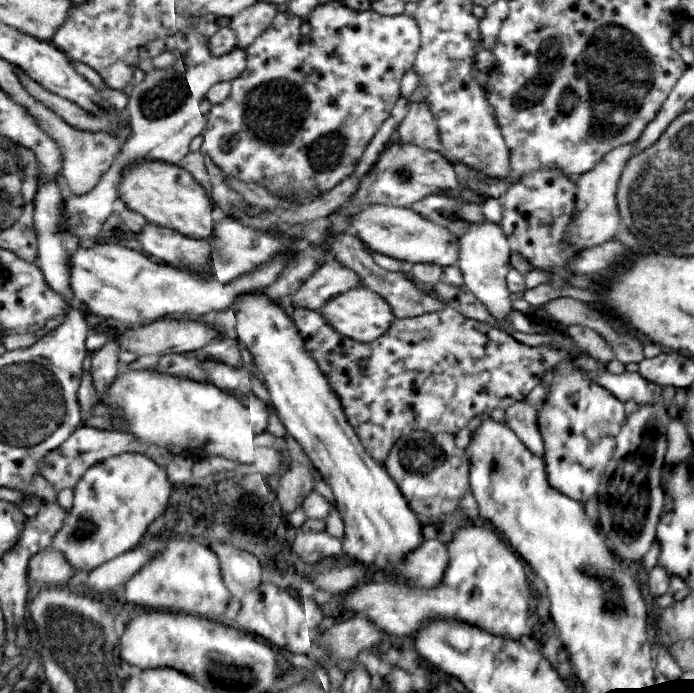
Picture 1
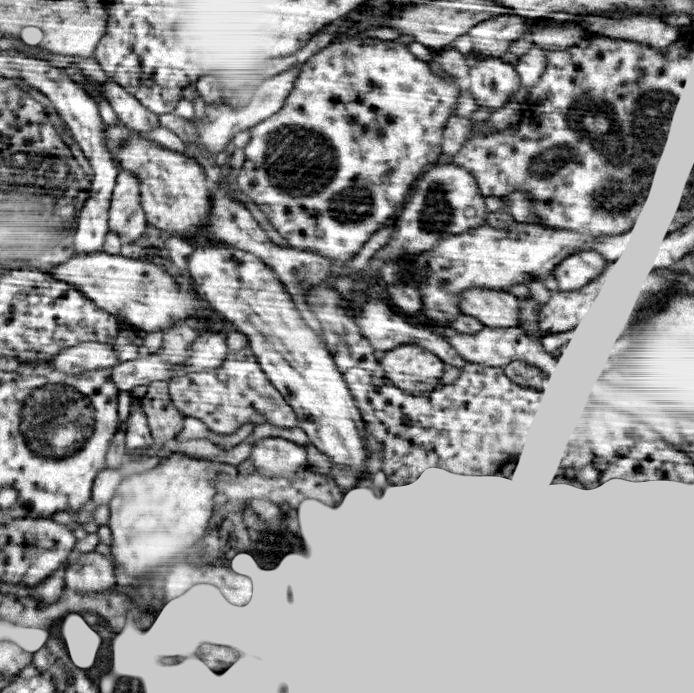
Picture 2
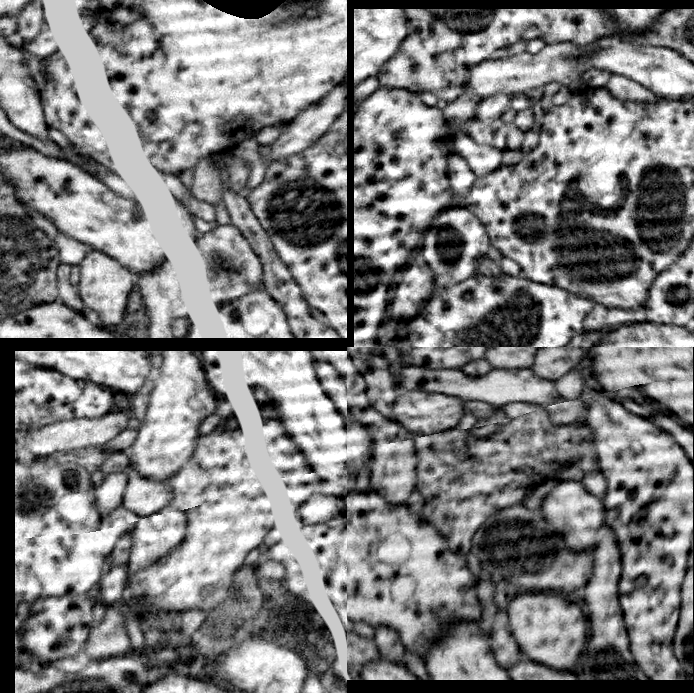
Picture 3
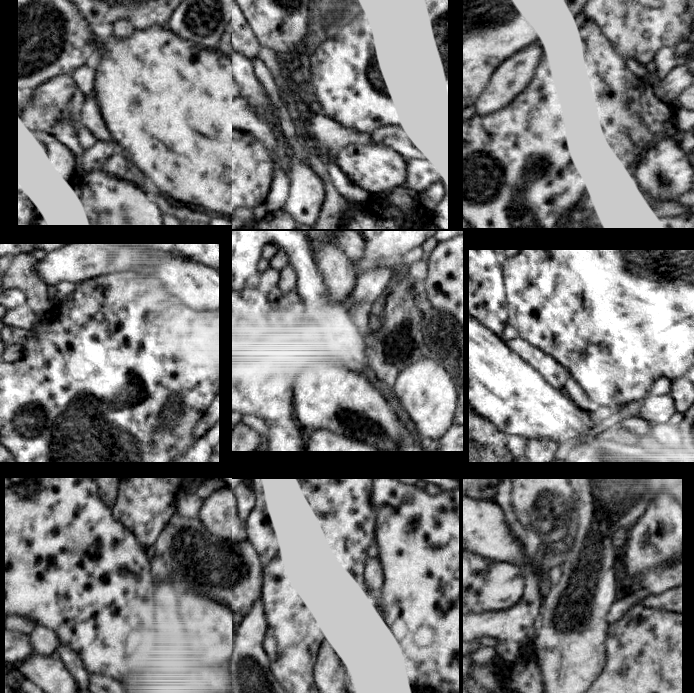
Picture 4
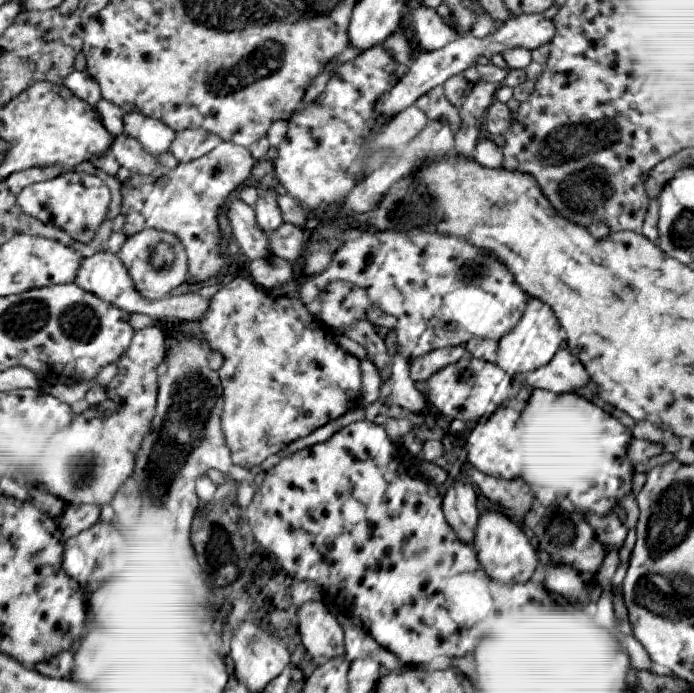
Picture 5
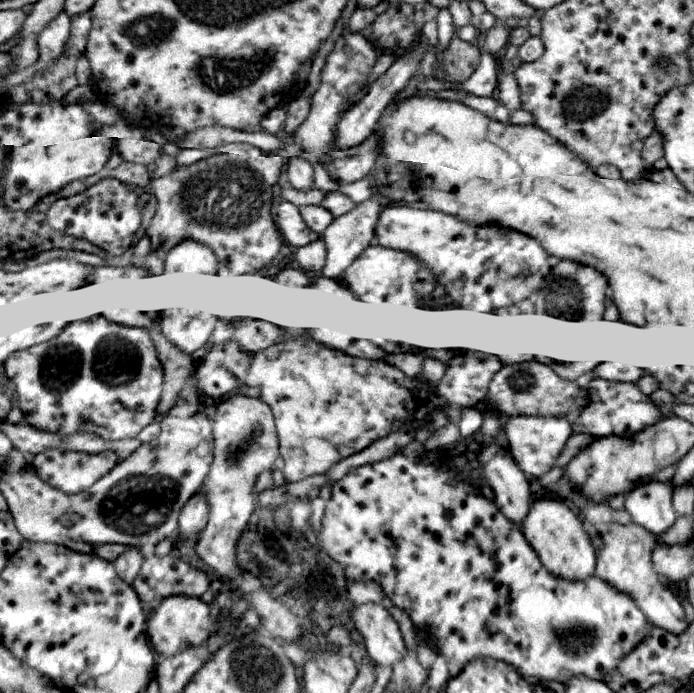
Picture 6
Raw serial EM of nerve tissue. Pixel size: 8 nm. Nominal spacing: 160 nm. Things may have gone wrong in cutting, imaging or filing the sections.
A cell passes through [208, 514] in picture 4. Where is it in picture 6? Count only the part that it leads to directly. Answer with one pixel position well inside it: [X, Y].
[535, 443]

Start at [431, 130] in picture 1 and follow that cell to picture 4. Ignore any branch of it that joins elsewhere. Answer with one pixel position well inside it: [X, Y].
[110, 385]

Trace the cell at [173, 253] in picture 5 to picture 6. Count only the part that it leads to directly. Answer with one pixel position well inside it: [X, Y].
[190, 315]

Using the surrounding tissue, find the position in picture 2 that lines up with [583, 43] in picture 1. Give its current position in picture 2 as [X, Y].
[632, 99]

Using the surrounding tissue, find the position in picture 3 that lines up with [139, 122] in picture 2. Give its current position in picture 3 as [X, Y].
[110, 181]

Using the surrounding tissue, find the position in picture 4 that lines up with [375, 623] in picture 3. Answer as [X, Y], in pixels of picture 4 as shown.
[56, 623]

